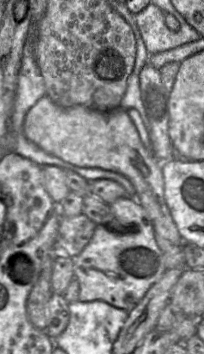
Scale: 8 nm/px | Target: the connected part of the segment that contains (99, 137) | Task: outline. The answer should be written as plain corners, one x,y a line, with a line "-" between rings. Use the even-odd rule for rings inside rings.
46,94
26,113
23,133
41,149
78,167
98,167
115,171
133,184
137,201
143,205
155,234
172,244
183,245
178,229
164,198
164,178
161,163
142,143
138,130
127,110
121,106
109,111
76,105
61,107

